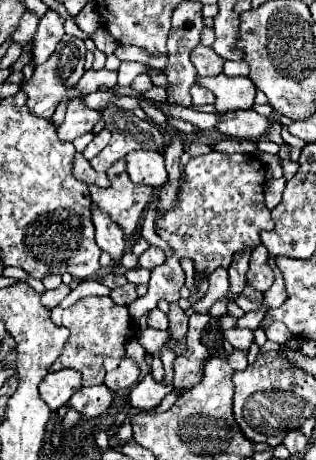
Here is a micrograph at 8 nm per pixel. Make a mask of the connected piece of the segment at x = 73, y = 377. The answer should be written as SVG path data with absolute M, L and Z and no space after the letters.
M73 369L47 373L45 379L39 383L39 395L53 411L65 405L71 399L73 391L77 389L81 389L81 375L79 371L73 371Z

